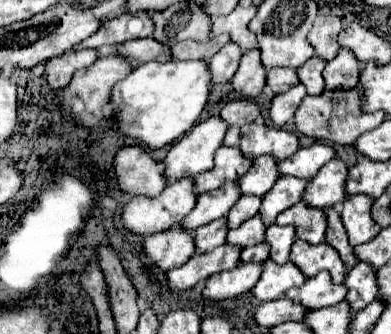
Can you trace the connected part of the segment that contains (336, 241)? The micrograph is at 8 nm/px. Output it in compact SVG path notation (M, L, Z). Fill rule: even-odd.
M324 208L326 220L328 220L328 230L326 230L326 242L340 254L342 262L346 264L346 268L352 268L358 260L354 260L354 250L348 246L346 240L346 230L342 228L342 222L338 220L338 212L336 208Z

